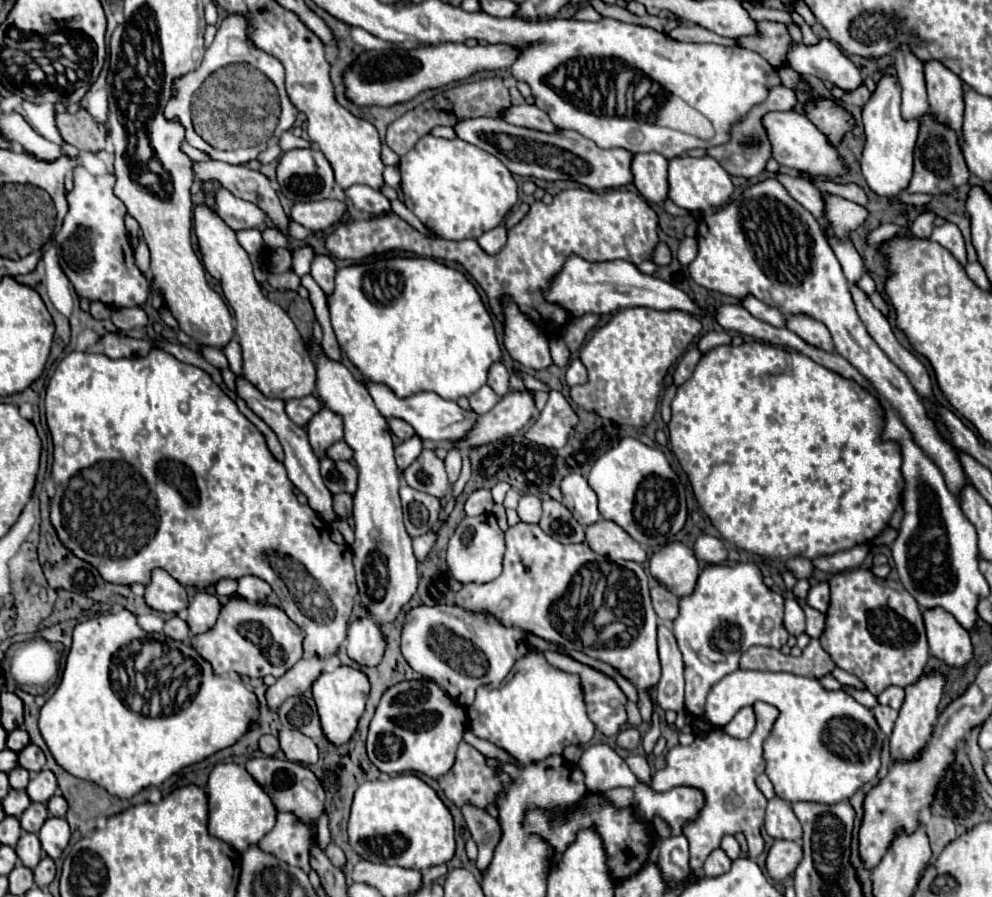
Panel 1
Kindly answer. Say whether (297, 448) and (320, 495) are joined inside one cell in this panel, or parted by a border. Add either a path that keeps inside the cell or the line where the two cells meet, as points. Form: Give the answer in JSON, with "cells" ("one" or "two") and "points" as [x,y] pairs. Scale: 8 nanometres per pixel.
{"cells":"one","points":[[324,493]]}

